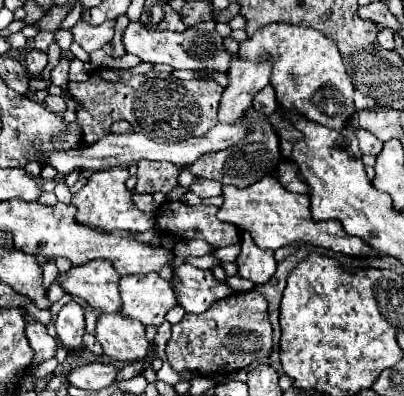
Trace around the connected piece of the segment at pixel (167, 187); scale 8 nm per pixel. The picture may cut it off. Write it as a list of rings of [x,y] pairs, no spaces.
[[[138,161],[136,193],[170,193],[178,185],[178,175],[184,169],[168,161]]]

